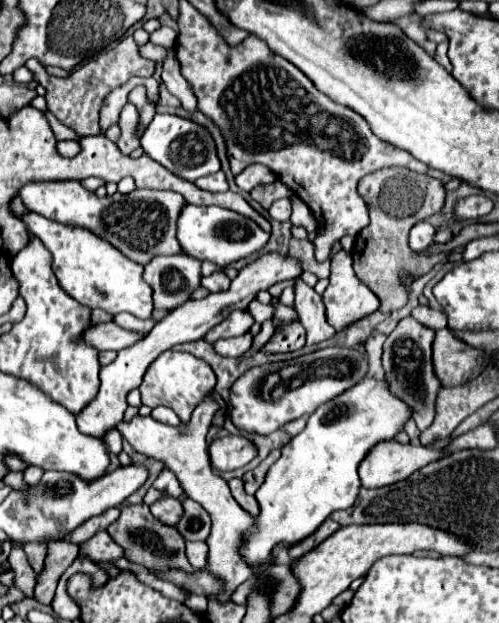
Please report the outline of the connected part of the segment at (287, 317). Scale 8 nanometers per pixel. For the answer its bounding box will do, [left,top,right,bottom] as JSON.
[275,301,299,322]

